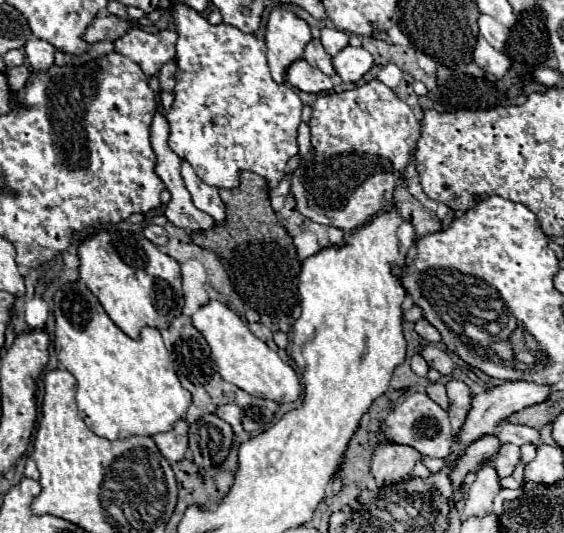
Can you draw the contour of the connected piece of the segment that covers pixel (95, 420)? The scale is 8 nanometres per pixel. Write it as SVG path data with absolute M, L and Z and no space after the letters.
M67 282L53 298L55 314L55 354L63 368L67 368L77 378L77 406L85 424L107 440L123 440L127 436L153 436L169 430L175 420L185 418L187 408L191 406L191 394L183 390L175 374L175 366L169 358L169 352L163 344L161 332L157 328L145 326L137 340L129 338L121 328L113 324L93 292L77 282Z

